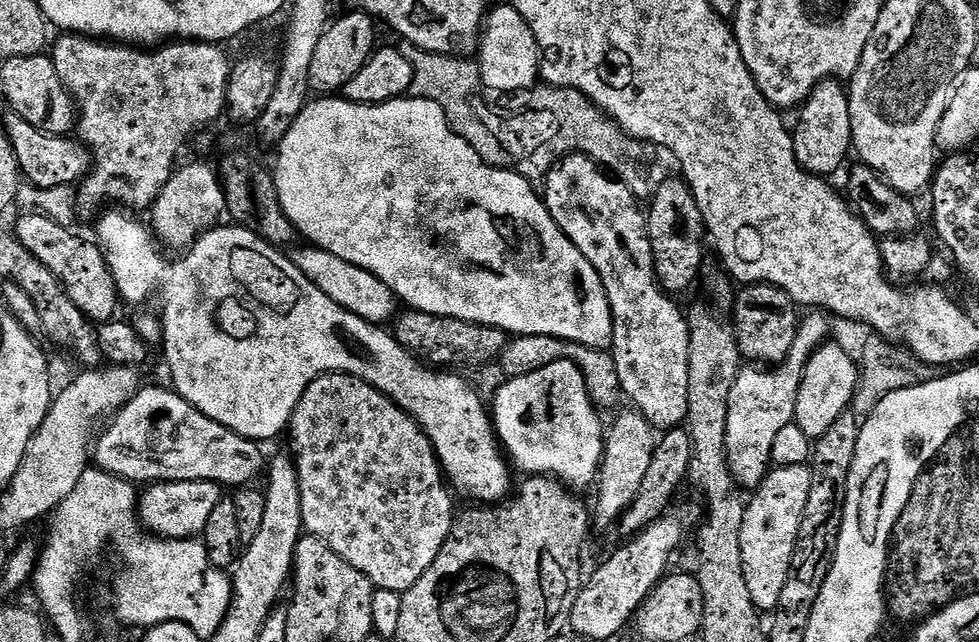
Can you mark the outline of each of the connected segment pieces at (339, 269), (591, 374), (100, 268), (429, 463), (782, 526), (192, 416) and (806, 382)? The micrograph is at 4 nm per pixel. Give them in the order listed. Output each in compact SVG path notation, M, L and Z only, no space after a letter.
M293 247L290 252L294 266L298 266L298 270L302 270L302 274L306 274L306 278L310 278L310 282L314 282L314 286L318 286L318 290L322 290L322 294L330 298L330 302L342 306L367 324L377 326L387 325L387 320L392 315L391 320L397 315L398 297L390 290L390 286L386 286L386 282L382 282L382 278L370 274L370 270L362 270L362 266L354 266L354 262L346 262L346 258L338 258L338 254L330 254L323 248L300 247Z
M520 336L503 352L498 360L505 377L534 374L559 360L569 360L580 367L580 373L588 387L588 396L592 399L592 407L601 413L608 412L619 400L622 400L620 383L618 382L618 362L611 351L598 348L587 348L584 344L571 344L568 340L556 340L552 336Z
M45 213L22 214L18 219L14 227L16 239L58 280L85 317L96 324L110 322L117 315L115 312L120 305L120 297L102 248L93 241L90 243L78 238L71 229Z
M327 372L326 375L319 376L317 380L310 382L310 386L302 394L292 415L291 432L292 450L290 452L294 457L297 478L300 480L303 531L309 536L317 536L334 554L340 555L350 566L361 571L377 589L385 588L386 591L397 592L397 594L409 592L418 582L418 578L422 578L422 574L426 574L426 570L434 566L442 546L452 532L454 523L453 489L446 483L440 462L436 459L436 451L432 448L428 437L421 431L419 424L407 412L403 412L389 396L384 396L365 380L360 380L356 376L347 376L345 372Z
M792 465L790 467L773 467L764 481L755 489L756 497L747 501L742 518L742 566L746 578L746 590L750 590L750 598L754 606L767 614L775 613L782 598L782 588L786 586L786 578L790 574L790 562L794 558L794 546L798 542L798 530L802 526L802 514L806 510L806 500L810 498L812 482L811 467Z
M146 385L141 387L108 425L104 434L97 437L92 452L97 467L106 472L123 474L134 482L142 480L144 484L163 481L216 483L220 478L216 476L220 460L208 460L208 456L220 456L220 452L212 452L212 448L220 448L220 440L212 436L212 428L220 427L220 432L226 428L214 422L173 389Z
M824 342L804 367L804 377L797 392L797 406L794 423L809 438L819 438L838 422L843 412L849 411L860 382L861 369L857 361L847 356L835 342Z

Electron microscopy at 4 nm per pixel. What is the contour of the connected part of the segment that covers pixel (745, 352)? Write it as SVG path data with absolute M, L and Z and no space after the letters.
M747 285L740 291L735 295L732 304L732 320L741 357L760 366L777 366L783 363L793 349L799 328L800 318L794 312L795 304L785 292L772 285Z

